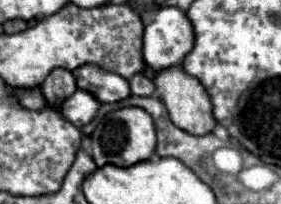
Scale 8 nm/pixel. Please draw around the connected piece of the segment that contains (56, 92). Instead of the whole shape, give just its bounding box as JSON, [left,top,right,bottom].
[41,67,77,107]

